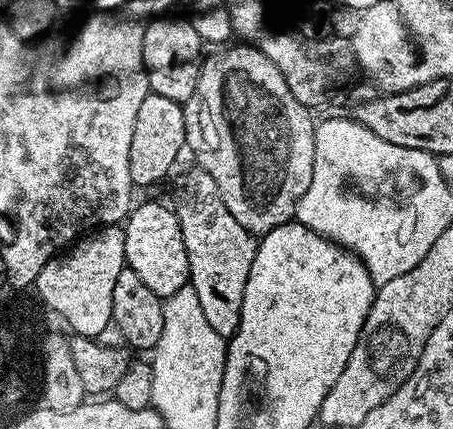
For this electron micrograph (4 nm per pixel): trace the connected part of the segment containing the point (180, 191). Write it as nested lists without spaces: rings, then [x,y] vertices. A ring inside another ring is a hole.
[[[196,165],[190,167],[190,171],[178,177],[171,200],[187,249],[189,283],[199,297],[199,306],[211,329],[222,337],[231,337],[239,325],[243,293],[247,289],[247,277],[251,277],[251,261],[255,261],[258,240],[231,217],[211,173]]]

